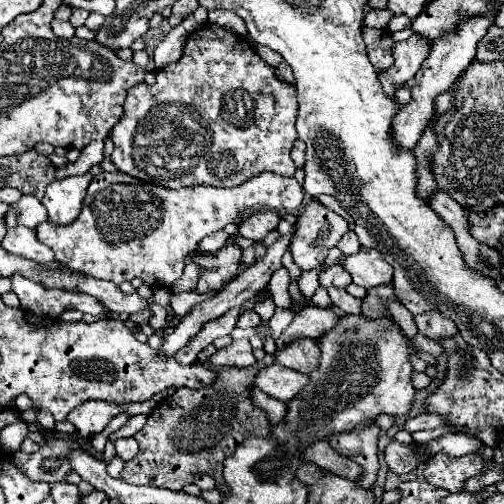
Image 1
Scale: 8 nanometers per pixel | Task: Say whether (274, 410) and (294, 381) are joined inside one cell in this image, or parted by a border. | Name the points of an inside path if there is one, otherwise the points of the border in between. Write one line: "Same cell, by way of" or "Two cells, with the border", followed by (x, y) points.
Two cells, with the border (255, 385), (260, 390), (263, 390), (268, 396), (271, 396), (276, 400), (281, 400), (282, 402), (286, 403)

